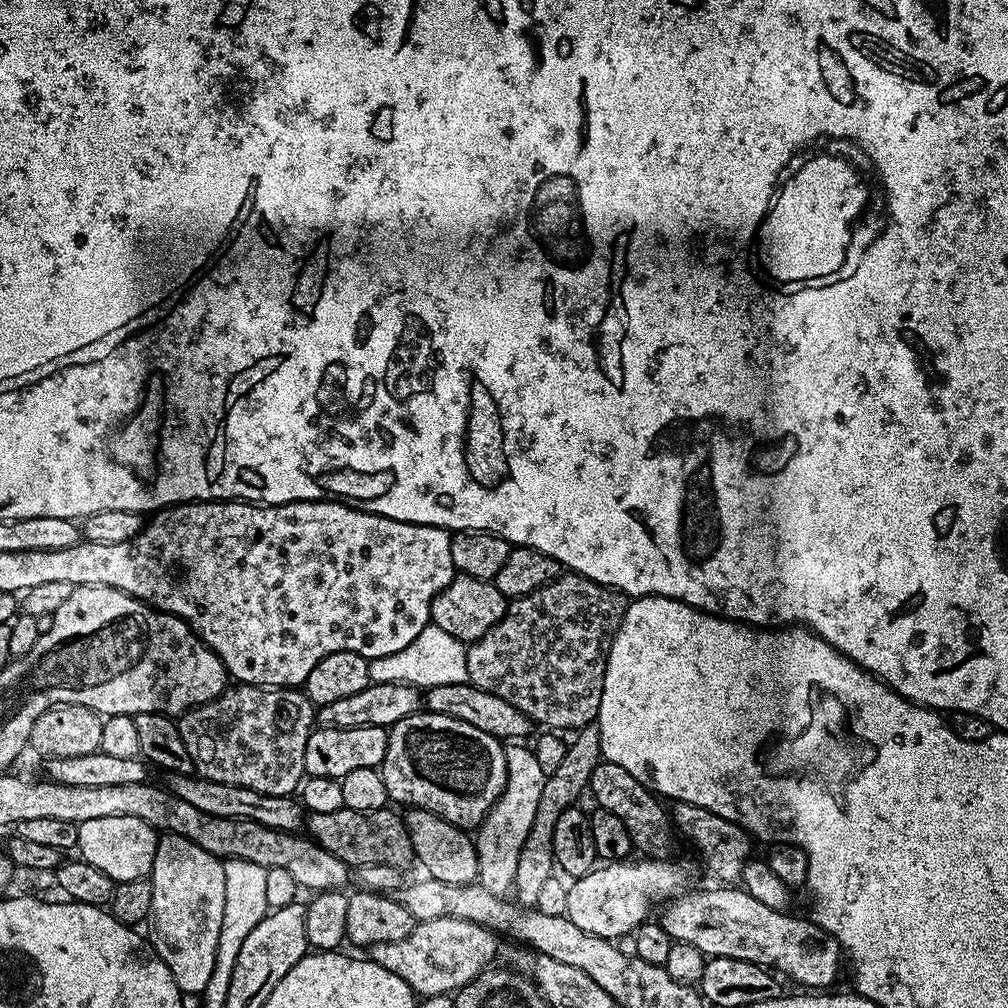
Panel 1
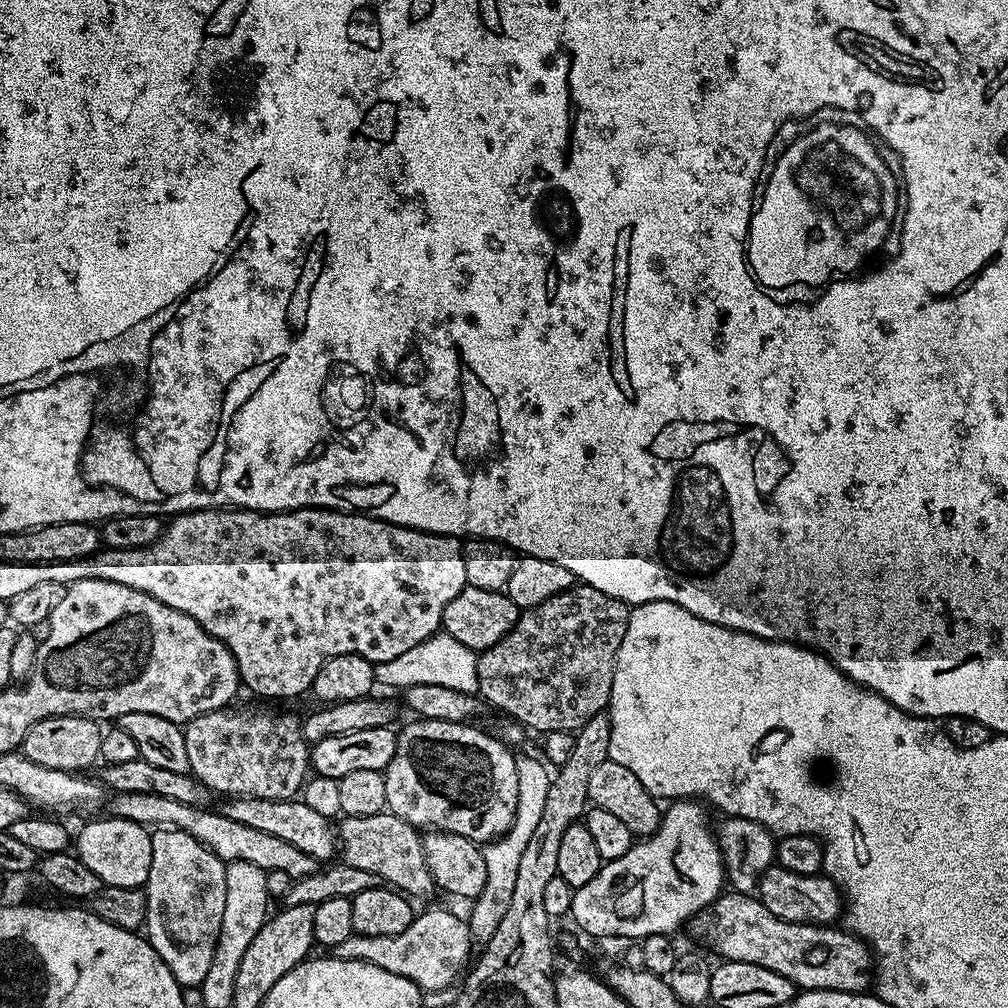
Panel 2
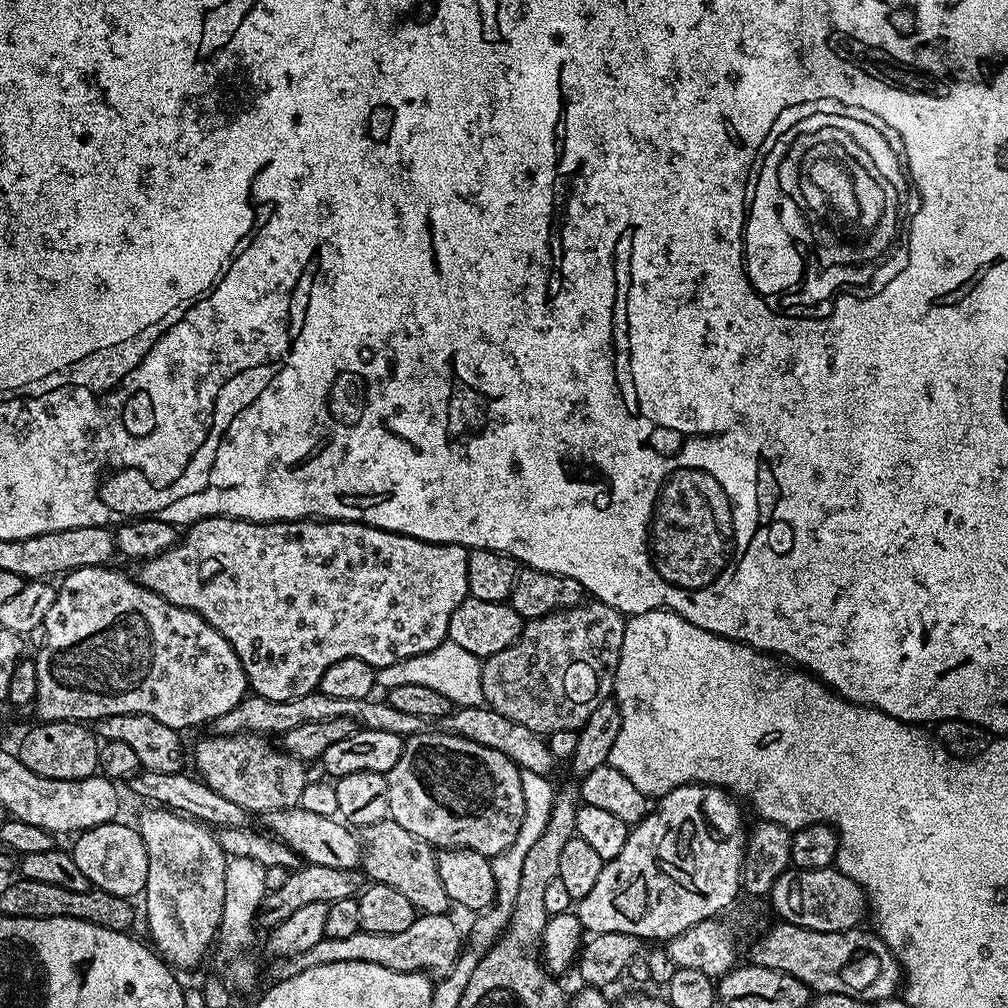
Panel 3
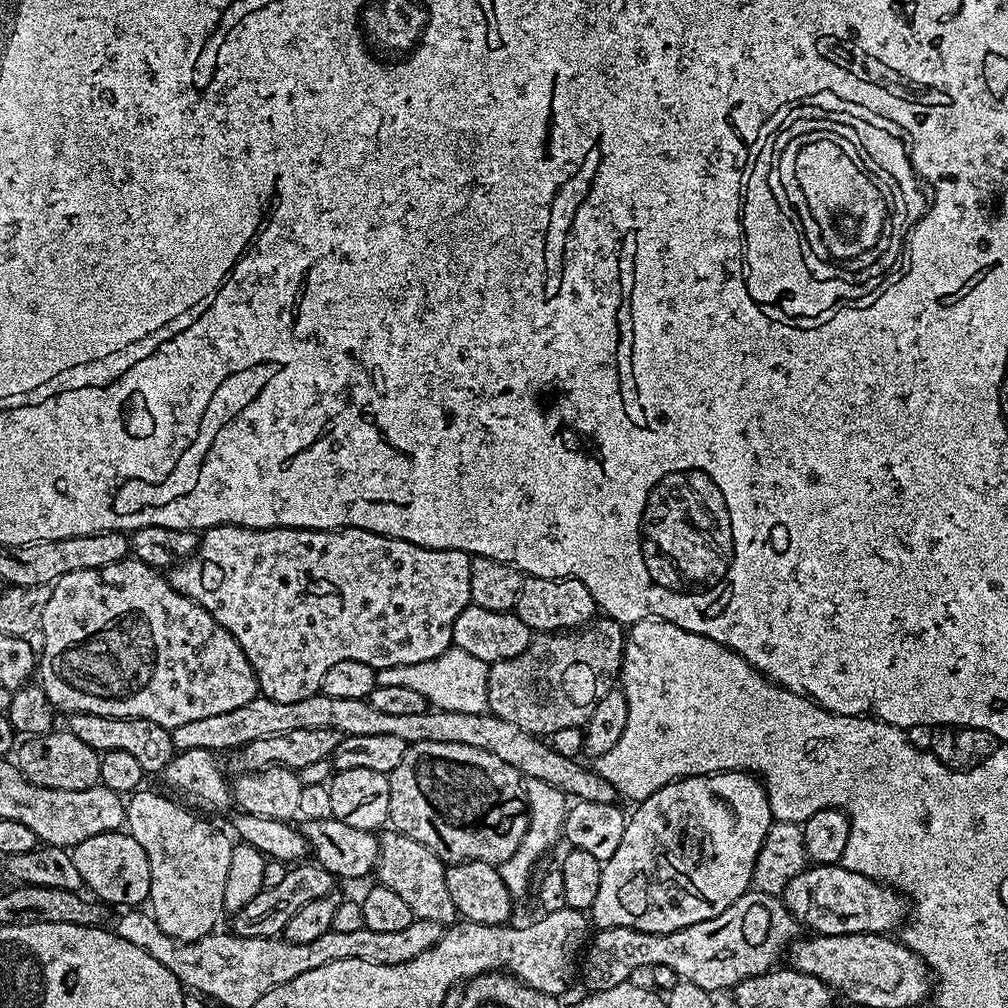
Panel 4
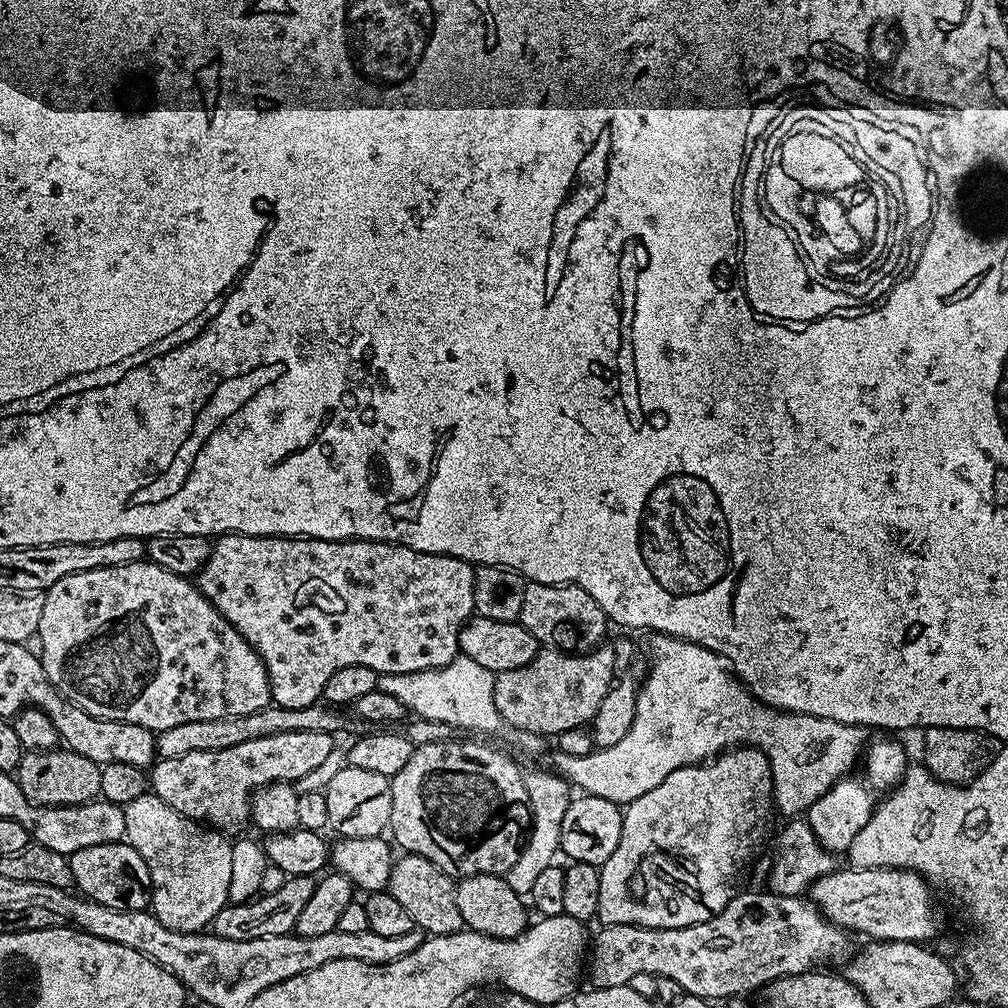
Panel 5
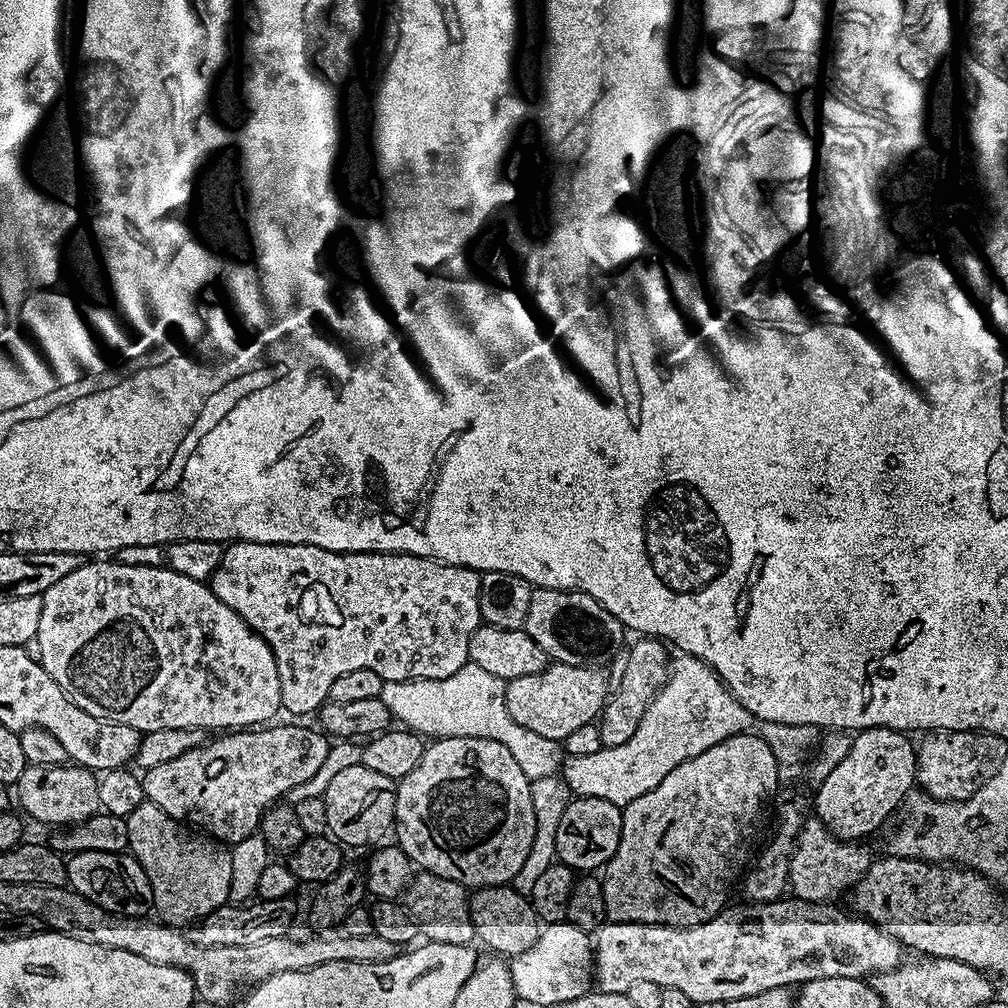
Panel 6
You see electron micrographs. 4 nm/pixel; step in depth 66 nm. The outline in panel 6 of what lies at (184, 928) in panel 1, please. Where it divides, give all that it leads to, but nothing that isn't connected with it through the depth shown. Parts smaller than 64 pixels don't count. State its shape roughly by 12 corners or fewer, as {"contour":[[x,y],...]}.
{"contour":[[166,810],[127,818],[159,919],[229,903],[232,853]]}

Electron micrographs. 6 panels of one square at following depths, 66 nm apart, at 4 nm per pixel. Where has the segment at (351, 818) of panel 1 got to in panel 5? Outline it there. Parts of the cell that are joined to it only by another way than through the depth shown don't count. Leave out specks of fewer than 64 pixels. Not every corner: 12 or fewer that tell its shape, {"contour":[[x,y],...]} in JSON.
{"contour":[[413,852],[386,891],[428,936],[464,928],[457,881]]}

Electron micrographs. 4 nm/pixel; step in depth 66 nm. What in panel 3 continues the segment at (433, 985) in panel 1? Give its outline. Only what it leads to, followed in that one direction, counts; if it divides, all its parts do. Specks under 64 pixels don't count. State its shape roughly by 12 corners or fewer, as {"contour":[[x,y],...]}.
{"contour":[[451,915],[399,934],[325,936],[279,961],[281,980],[330,962],[447,974],[462,949]]}

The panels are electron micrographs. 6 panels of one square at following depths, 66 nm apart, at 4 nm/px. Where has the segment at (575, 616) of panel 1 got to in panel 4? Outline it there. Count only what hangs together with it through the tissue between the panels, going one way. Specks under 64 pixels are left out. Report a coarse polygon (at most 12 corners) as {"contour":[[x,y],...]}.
{"contour":[[625,629],[542,632],[488,669],[488,711],[537,738],[613,691]]}

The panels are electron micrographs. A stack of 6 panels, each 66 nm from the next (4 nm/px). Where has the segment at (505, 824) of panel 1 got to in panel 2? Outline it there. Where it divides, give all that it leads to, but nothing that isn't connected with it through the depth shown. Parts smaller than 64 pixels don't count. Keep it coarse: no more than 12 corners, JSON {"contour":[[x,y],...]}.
{"contour":[[519,755],[518,804],[507,832],[483,845],[486,886],[466,918],[488,942],[510,906],[519,859],[546,802],[551,773]]}

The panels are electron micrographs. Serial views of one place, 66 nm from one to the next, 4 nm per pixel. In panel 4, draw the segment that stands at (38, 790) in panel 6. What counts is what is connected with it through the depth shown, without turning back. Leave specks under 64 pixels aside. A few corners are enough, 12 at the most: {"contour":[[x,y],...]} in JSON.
{"contour":[[67,730],[21,739],[14,763],[34,786],[100,783],[100,753]]}

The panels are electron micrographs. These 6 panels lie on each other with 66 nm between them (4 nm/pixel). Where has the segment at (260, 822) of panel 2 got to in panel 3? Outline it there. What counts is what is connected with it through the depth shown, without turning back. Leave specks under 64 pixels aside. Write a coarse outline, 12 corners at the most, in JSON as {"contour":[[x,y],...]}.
{"contour":[[298,806],[263,827],[305,864],[356,868],[362,840],[343,819]]}

